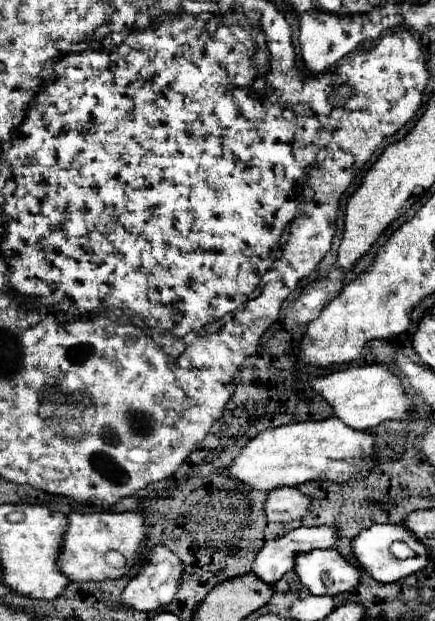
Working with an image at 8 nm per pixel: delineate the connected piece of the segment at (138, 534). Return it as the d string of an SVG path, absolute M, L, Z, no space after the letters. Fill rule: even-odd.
M94 512L94 514L70 514L68 516L68 530L64 536L64 546L58 556L60 570L74 582L102 582L102 580L116 580L128 574L128 570L142 562L148 554L146 542L148 540L148 524L146 518L138 512ZM108 552L120 552L126 560L126 566L110 566L106 562Z

